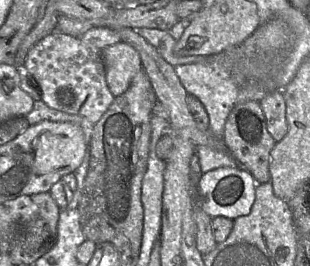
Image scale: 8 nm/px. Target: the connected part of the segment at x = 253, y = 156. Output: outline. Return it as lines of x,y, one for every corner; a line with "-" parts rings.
247,101
232,109
225,124
223,141
228,152
252,175
256,183
270,182
270,156
276,141
268,131
259,102

